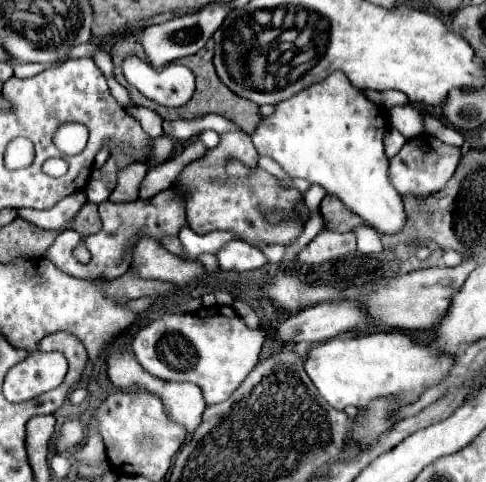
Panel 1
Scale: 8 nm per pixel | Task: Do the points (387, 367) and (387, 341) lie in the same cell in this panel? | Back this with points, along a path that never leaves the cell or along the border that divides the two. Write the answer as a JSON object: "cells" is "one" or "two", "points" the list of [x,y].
{"cells":"one","points":[[386,355]]}

